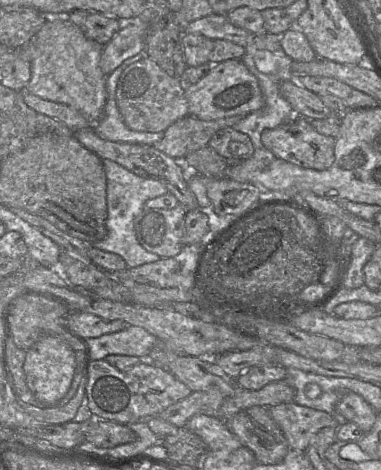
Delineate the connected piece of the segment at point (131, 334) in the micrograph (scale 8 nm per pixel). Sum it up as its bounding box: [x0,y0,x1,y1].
[87,325,159,360]

